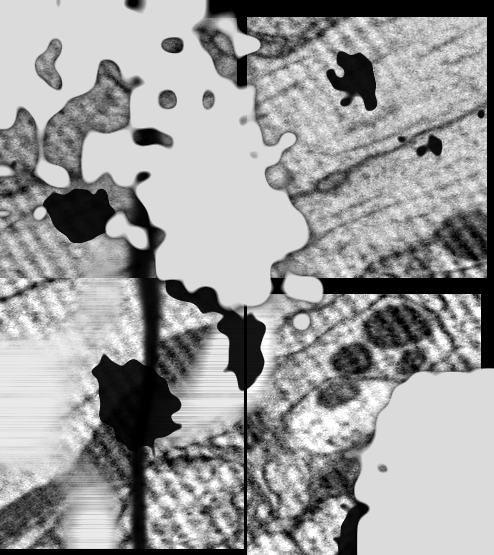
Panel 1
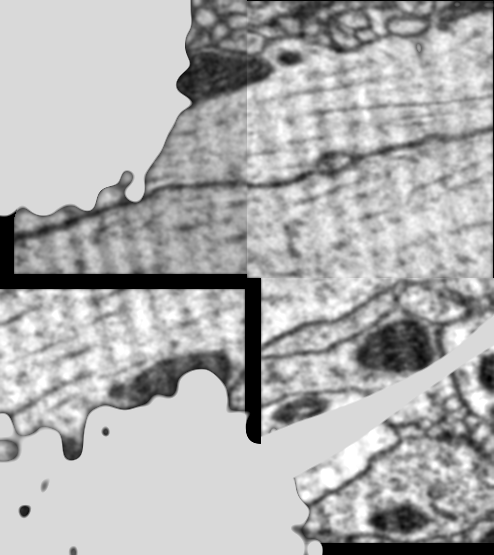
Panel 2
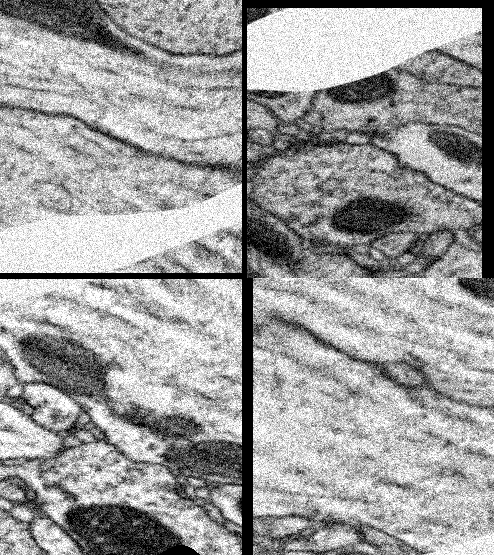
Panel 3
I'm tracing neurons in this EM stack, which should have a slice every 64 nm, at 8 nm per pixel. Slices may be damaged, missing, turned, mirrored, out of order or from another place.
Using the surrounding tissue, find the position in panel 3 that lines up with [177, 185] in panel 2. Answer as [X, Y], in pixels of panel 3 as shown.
[59, 118]

